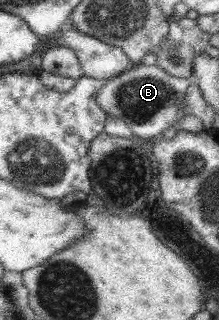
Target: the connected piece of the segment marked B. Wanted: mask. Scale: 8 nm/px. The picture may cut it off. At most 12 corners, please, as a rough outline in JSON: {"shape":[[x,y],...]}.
{"shape":[[139,62],[94,99],[143,140],[174,132],[190,79]]}

